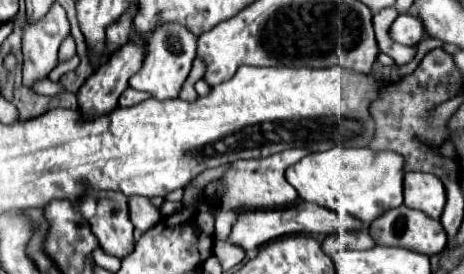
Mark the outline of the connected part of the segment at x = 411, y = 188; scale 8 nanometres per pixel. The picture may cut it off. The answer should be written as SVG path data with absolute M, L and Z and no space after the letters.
M407 172L403 182L405 206L423 210L427 216L439 220L445 208L445 188L433 174Z

